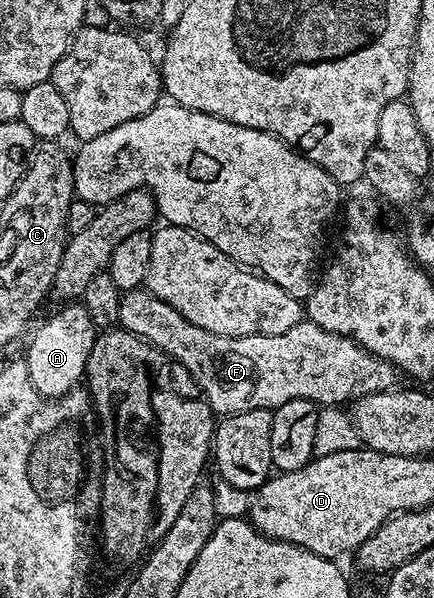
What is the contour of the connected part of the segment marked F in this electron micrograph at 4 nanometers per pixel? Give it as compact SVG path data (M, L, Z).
M142 286L130 288L120 297L118 318L116 323L124 331L164 352L178 365L189 371L189 376L201 387L200 395L218 417L234 416L243 410L267 408L276 410L295 398L311 400L318 406L341 406L348 402L356 402L372 392L390 391L398 383L399 373L392 364L368 352L362 344L356 344L351 338L340 336L338 332L323 330L323 326L302 322L291 326L291 330L283 330L283 334L274 336L224 336L211 334L211 330L203 330L203 326L195 326L195 322L187 322L175 306L167 306L163 298L155 298L149 289Z

